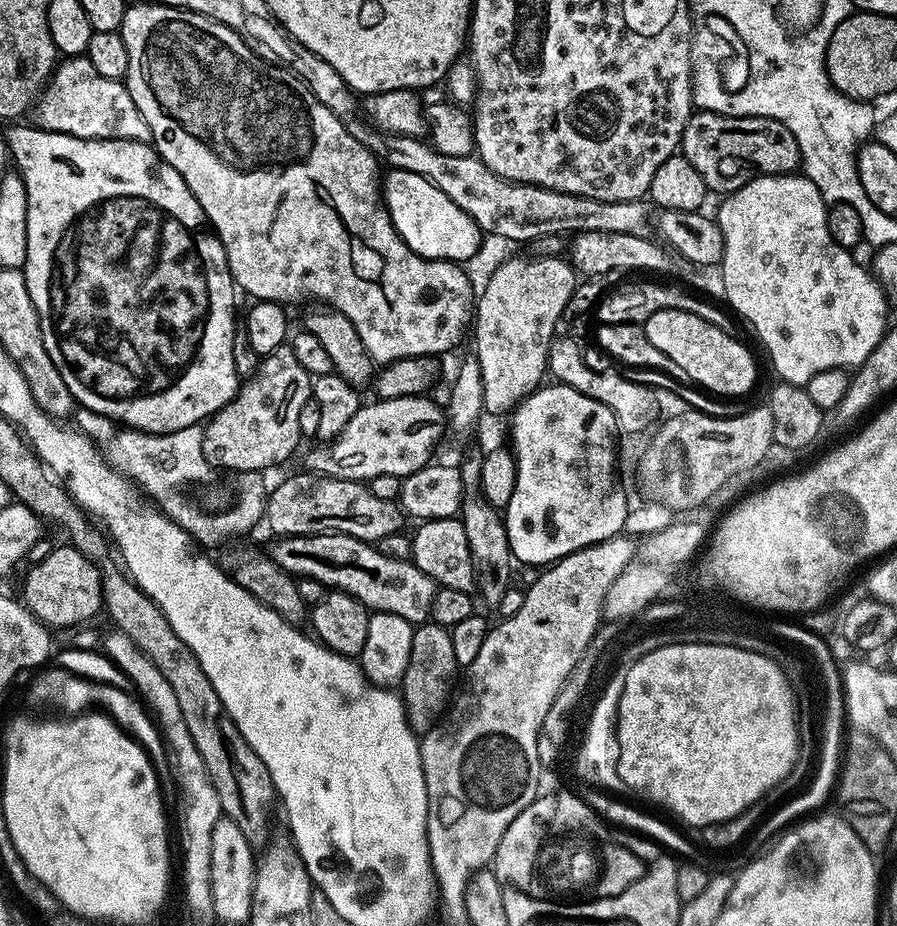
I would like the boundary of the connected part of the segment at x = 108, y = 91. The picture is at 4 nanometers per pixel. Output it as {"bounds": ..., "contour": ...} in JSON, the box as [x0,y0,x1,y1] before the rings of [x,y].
{"bounds":[39,55,152,144],"contour":[[[87,55],[69,56],[57,63],[39,101],[40,120],[49,132],[61,132],[83,140],[133,140],[152,144],[150,126],[134,106],[127,83],[102,78]]]}

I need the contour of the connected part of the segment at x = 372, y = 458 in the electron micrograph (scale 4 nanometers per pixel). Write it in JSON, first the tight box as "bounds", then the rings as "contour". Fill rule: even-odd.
{"bounds":[303,394,446,482],"contour":[[[419,394],[389,400],[376,398],[373,401],[373,404],[365,403],[360,407],[358,414],[346,422],[346,430],[342,430],[335,440],[316,442],[305,454],[303,467],[317,476],[371,482],[381,478],[410,476],[427,465],[433,459],[434,440],[446,428],[441,405]],[[423,420],[428,420],[429,428],[425,440],[419,436]]]}

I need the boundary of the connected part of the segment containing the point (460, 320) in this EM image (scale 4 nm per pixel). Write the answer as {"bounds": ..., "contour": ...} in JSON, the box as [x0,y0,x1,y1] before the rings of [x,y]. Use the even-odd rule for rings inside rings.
{"bounds":[352,296,474,366],"contour":[[[364,296],[364,316],[352,316],[362,344],[373,363],[383,366],[402,359],[430,358],[450,351],[472,318],[474,296]]]}

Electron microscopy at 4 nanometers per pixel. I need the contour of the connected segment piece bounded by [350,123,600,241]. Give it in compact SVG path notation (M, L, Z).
M354 123L350 130L364 143L364 147L371 150L373 156L381 161L389 160L389 165L392 168L401 168L410 174L425 176L430 183L438 186L438 190L442 190L442 194L446 194L446 198L450 198L450 202L454 202L454 206L458 206L466 214L470 214L470 218L478 225L481 233L488 235L489 232L490 235L501 236L504 240L537 239L536 241L539 241L546 236L569 234L568 232L574 232L573 234L591 233L593 231L592 216L600 216L599 202L594 202L585 196L575 196L558 190L539 188L536 184L519 184L513 180L507 180L491 172L482 163L479 155L454 157L451 154L440 153L438 149L432 147L423 139L414 136L389 136L376 130L364 132L360 125Z

